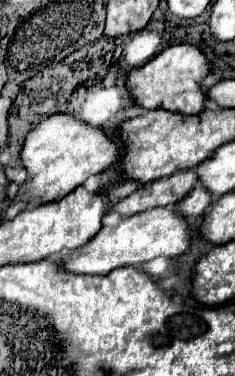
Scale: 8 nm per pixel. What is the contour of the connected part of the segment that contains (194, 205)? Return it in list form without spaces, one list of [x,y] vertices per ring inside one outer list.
[[[198,185],[178,203],[178,211],[182,213],[182,217],[190,219],[190,217],[204,215],[210,205],[212,205],[212,195],[208,191],[204,191],[204,187]]]

